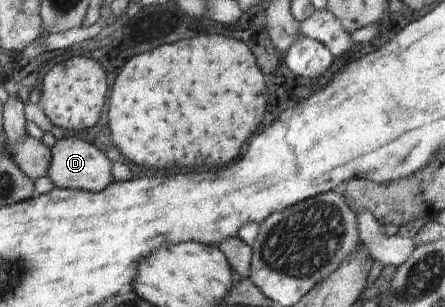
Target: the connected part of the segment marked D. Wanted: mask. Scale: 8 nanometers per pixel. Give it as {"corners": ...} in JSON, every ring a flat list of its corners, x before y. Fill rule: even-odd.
{"corners":[[64,137,57,141,52,150,52,166,47,176,55,187,61,189,78,189,97,193,108,187,110,182,110,160,92,144,86,144,82,139]]}

